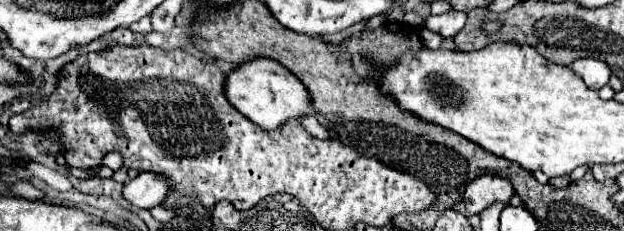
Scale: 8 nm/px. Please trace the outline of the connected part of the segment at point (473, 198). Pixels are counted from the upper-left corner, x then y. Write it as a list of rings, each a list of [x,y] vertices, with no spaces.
[[[482,175],[468,185],[464,193],[464,203],[468,213],[480,215],[492,203],[508,205],[512,197],[514,197],[514,187],[512,183],[508,183],[508,179],[496,175]]]

